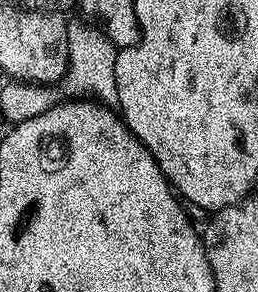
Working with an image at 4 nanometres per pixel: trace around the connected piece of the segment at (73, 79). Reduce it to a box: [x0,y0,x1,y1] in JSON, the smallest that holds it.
[26,19,119,114]

